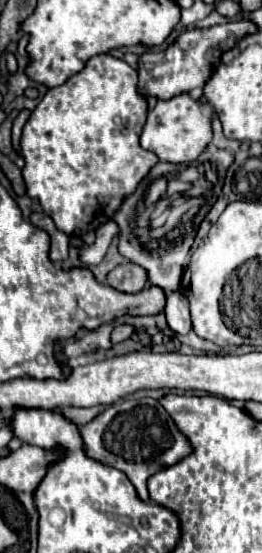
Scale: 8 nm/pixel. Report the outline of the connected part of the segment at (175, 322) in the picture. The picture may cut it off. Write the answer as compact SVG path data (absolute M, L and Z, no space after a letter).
M172 292L168 296L164 314L166 314L168 326L174 332L178 332L178 334L190 332L190 312L188 312L188 304L186 304L186 298L182 296L182 292Z

